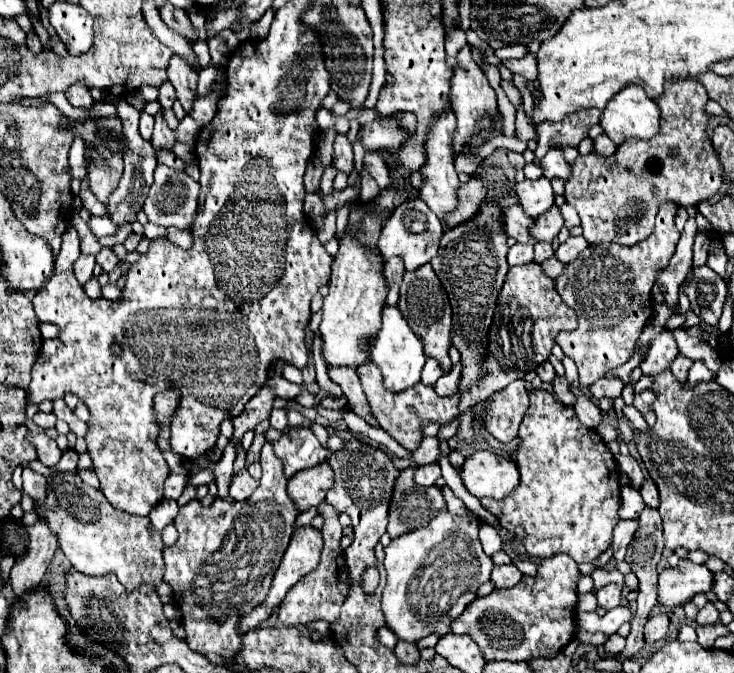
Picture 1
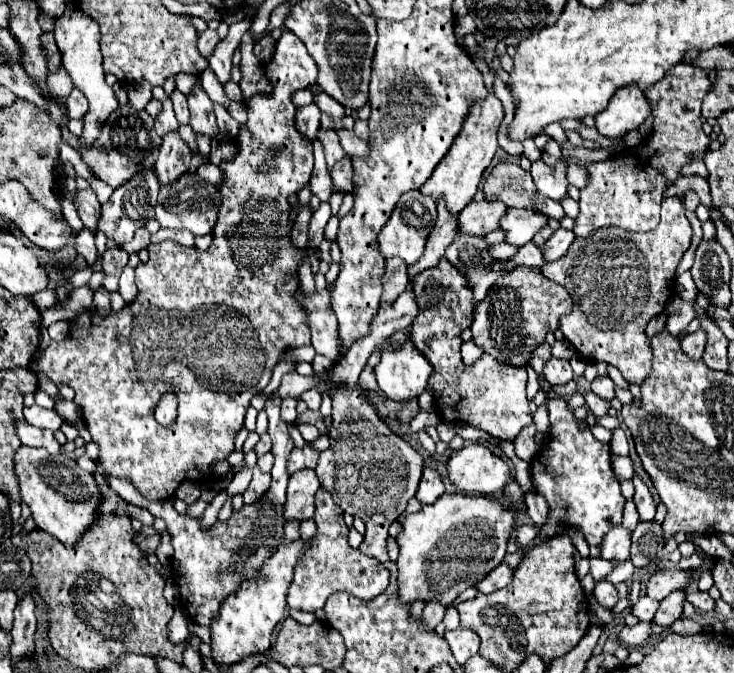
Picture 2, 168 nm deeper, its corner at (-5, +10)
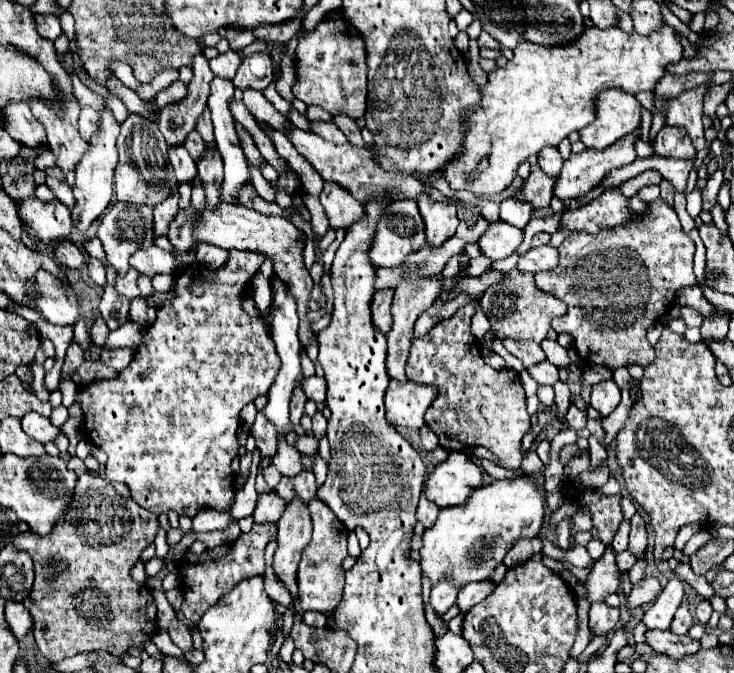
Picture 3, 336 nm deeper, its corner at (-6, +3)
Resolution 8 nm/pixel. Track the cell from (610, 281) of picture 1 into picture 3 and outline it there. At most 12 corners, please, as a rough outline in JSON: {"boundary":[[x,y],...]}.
{"boundary":[[661,199],[535,275],[583,363],[649,367],[647,327],[695,285]]}

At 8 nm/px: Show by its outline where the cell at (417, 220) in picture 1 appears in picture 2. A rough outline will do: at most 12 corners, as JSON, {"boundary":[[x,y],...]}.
{"boundary":[[420,190],[402,194],[378,234],[384,258],[412,264],[436,224]]}

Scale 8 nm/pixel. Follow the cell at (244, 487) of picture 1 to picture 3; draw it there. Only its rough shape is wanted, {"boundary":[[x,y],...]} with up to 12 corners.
{"boundary":[[277,491],[261,493],[255,523],[279,521],[285,501]]}

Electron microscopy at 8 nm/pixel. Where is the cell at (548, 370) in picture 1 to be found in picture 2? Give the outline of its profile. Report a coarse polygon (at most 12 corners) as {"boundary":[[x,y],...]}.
{"boundary":[[540,344],[528,364],[542,374],[550,358],[550,344]]}

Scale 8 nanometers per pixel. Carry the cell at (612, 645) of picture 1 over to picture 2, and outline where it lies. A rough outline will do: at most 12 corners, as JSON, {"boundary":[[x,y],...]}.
{"boundary":[[650,622],[622,628],[624,646],[640,646],[652,634]]}

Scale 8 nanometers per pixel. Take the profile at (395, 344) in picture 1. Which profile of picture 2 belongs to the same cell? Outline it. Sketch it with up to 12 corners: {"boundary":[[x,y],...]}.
{"boundary":[[408,340],[374,372],[388,400],[424,392],[432,366]]}

